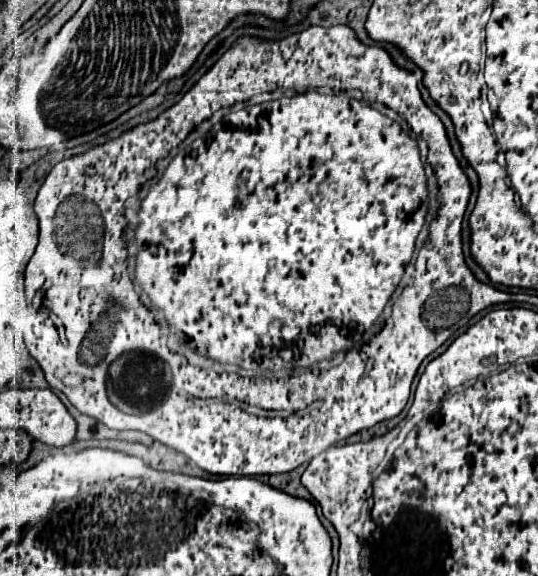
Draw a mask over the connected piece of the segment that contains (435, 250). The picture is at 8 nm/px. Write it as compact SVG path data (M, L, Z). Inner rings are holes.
M335 25L335 26L333 26L333 27L329 27L329 29L325 29L325 27L309 27L309 29L307 29L307 31L303 31L303 33L293 33L293 34L291 34L291 35L289 35L289 36L288 36L288 37L286 37L286 38L283 38L283 39L281 39L281 40L278 40L278 41L275 41L275 43L267 43L267 41L259 41L259 39L253 39L253 37L241 37L241 39L239 39L239 41L237 41L237 43L235 43L235 45L233 45L233 47L231 47L231 49L229 49L229 51L227 51L227 53L225 53L225 55L223 55L223 57L221 57L221 59L219 59L219 61L217 61L217 63L215 63L215 65L213 65L213 67L211 67L211 69L209 69L209 71L207 71L207 73L205 73L205 75L203 75L203 77L201 77L201 79L199 79L199 81L197 81L197 83L195 83L195 85L193 85L193 89L191 89L191 91L189 91L189 93L185 93L185 97L183 97L183 99L181 99L181 101L179 101L179 103L177 103L177 105L173 105L173 107L171 107L171 109L169 109L169 111L165 111L165 113L161 113L161 115L159 115L159 117L157 117L157 119L155 119L155 121L151 121L151 123L145 123L145 125L139 125L139 127L135 127L135 129L131 129L131 131L127 131L127 133L123 133L123 135L121 135L121 137L119 137L119 139L115 139L115 141L109 141L109 143L105 143L105 145L101 145L101 147L91 147L91 149L89 149L89 151L87 151L87 153L83 153L83 155L77 155L77 157L71 157L71 159L63 159L63 161L61 161L61 163L57 163L57 165L55 165L55 167L53 167L53 171L51 171L51 173L49 173L49 175L47 175L47 179L45 179L45 183L43 183L43 185L41 185L41 189L39 189L39 195L37 195L37 201L35 201L35 213L37 213L37 217L39 217L39 245L37 245L37 247L39 247L39 249L43 249L43 247L45 247L45 253L43 253L43 251L37 251L37 255L33 255L33 257L31 257L31 261L29 261L29 262L28 262L28 264L27 264L27 266L26 266L26 268L25 268L25 287L41 287L41 291L37 291L37 293L29 293L29 297L27 297L27 299L29 299L29 302L27 302L27 304L28 304L28 305L27 305L27 306L28 306L28 307L29 307L29 316L28 316L28 318L27 318L27 319L26 319L26 321L24 321L24 322L23 322L23 324L24 324L24 325L25 325L25 326L24 326L24 327L26 327L26 328L25 328L25 329L26 329L26 334L25 334L25 336L24 336L24 340L25 340L25 343L26 343L26 347L27 347L27 349L29 349L29 353L31 353L31 357L33 357L33 359L35 359L35 361L37 361L37 363L39 363L39 365L41 365L41 369L43 369L43 373L45 373L45 379L47 379L47 383L49 383L49 385L51 385L51 387L53 387L53 389L57 389L57 391L61 391L61 393L65 393L65 395L67 395L67 399L69 399L69 401L71 401L71 403L73 403L73 405L75 405L75 407L77 407L77 409L79 409L79 411L81 411L81 413L85 413L85 415L89 415L89 417L93 417L93 419L97 419L97 421L101 421L101 423L105 423L105 425L107 425L107 427L109 427L109 429L117 429L117 431L125 431L125 429L133 429L133 431L143 431L143 433L147 433L147 435L149 435L149 437L153 437L153 439L155 439L155 441L161 441L161 443L163 443L163 445L169 445L169 447L173 447L173 449L177 449L177 451L181 451L181 453L185 453L185 455L187 455L187 457L189 457L189 459L191 459L191 461L193 461L193 463L197 463L197 465L199 465L199 467L201 467L201 469L203 469L203 471L207 471L207 473L213 473L213 475L273 475L273 473L287 473L287 471L293 471L293 469L297 469L297 467L299 467L299 465L303 465L303 463L305 463L305 461L311 461L311 459L313 459L313 457L315 457L315 455L319 455L319 453L321 453L321 451L325 451L325 449L327 449L327 447L329 447L329 445L335 445L335 443L339 443L339 441L343 441L343 439L347 439L347 437L351 437L351 435L355 435L355 433L359 433L359 431L363 431L363 429L369 429L369 427L373 427L373 425L377 425L377 423L381 423L381 421L387 421L387 419L393 419L393 417L395 417L395 415L399 415L399 413L401 413L401 411L403 411L403 407L405 407L405 405L407 405L407 399L409 399L409 389L411 389L411 386L412 386L412 383L413 383L413 377L415 377L415 373L417 373L417 369L419 369L419 365L421 365L421 361L423 361L423 359L425 359L425 357L427 357L427 355L429 355L429 354L431 354L431 353L432 353L432 352L433 352L433 351L434 351L434 350L436 350L436 349L439 349L439 347L441 347L441 345L443 345L443 343L445 343L445 341L447 341L447 339L449 339L449 337L451 337L451 335L453 335L453 333L457 333L457 331L459 331L459 327L465 327L465 325L467 325L467 321L469 321L469 319L471 319L471 317L473 317L473 315L477 315L477 313L479 313L479 311L483 311L483 309L487 309L487 307L493 307L493 305L499 305L499 303L507 303L507 301L517 301L517 295L509 295L509 293L503 293L503 291L497 291L497 289L493 289L493 287L491 287L491 285L485 285L485 283L479 283L479 281L477 281L477 279L475 279L475 277L473 277L473 275L471 275L471 271L469 271L469 267L467 267L467 265L465 265L465 257L463 257L463 249L461 249L461 221L463 221L463 215L465 215L465 209L467 209L467 201L469 201L469 195L471 195L471 189L469 189L469 181L467 181L467 177L465 177L465 173L463 173L463 171L461 171L461 167L459 167L459 163L457 163L457 159L455 159L455 155L453 155L453 151L451 151L451 147L449 147L449 139L447 139L447 135L445 135L445 127L443 127L443 123L441 123L441 121L439 121L439 117L437 117L437 115L435 115L435 113L433 113L433 111L431 111L431 109L429 109L429 107L427 107L427 105L425 105L425 103L423 103L423 99L421 99L421 93L419 93L419 81L417 81L417 79L415 79L415 75L413 75L413 73L409 73L409 71L403 71L403 69L399 69L399 67L395 67L395 65L393 65L393 61L391 61L391 59L389 59L389 53L387 53L387 51L383 51L383 49L381 49L381 47L380 47L380 46L379 46L379 45L377 45L377 44L375 44L375 45L373 45L373 46L366 46L366 45L364 45L364 44L363 44L363 43L361 43L361 41L359 41L359 39L357 39L357 37L356 37L356 35L355 35L355 32L354 32L354 31L353 31L353 29L351 29L351 27L349 27L349 26L348 26L348 25ZM315 87L331 87L331 89L333 89L333 91L335 91L335 93L339 93L339 91L346 91L346 95L319 95L319 93L313 93L313 91L309 91L309 89L315 89ZM287 89L293 89L293 91L295 91L295 93L297 93L297 95L283 95L283 97L281 97L281 96L282 96L282 94L283 94L283 93L285 93L285 91L287 91ZM239 101L247 101L247 102L246 102L246 104L249 104L249 105L255 105L255 107L249 107L249 105L247 105L247 107L245 107L245 109L241 109L241 111L237 111L237 113L229 113L229 112L231 112L231 111L232 111L232 109L233 109L233 108L235 108L235 109L236 109L236 108L237 108L237 107L236 107L236 106L231 106L231 105L235 105L235 103L239 103ZM400 115L401 115L401 117L402 117L402 118L403 118L403 119L404 119L404 120L405 120L405 121L406 121L406 122L407 122L407 124L408 124L408 130L409 130L409 131L411 131L411 132L413 132L413 133L414 133L414 134L417 134L417 135L419 135L419 136L418 136L418 137L417 137L417 141L418 141L418 146L419 146L419 149L417 149L417 141L415 141L415 137L413 137L413 135L411 135L411 133L409 133L409 131L407 131L407 129L401 129L401 125L397 125L397 123L393 123L393 122L398 122L398 123L401 123L401 122L402 122L402 121L403 121L403 120L402 120L402 118L401 118L401 117L400 117ZM181 141L184 141L184 142L183 142L183 147L185 147L185 146L187 146L187 145L190 145L190 144L191 144L191 143L192 143L192 142L193 142L193 145L191 145L191 147L189 147L189 149L185 149L185 151L183 151L183 153L179 153L179 155L177 155L177 157L175 157L175 159L173 159L173 161L171 161L171 159L172 159L172 156L171 156L171 155L169 155L169 153L171 153L171 151L173 151L173 149L177 149L177 147L179 147L179 145L181 145ZM157 168L158 168L158 169L160 169L160 170L161 170L161 171L162 171L162 170L164 170L164 169L165 169L165 171L164 171L164 172L163 172L163 173L162 173L162 174L161 174L161 175L160 175L160 174L159 174L159 176L158 176L158 181L157 181L157 183L155 183L155 185L151 185L151 189L149 189L149 193L147 193L147 191L148 191L148 188L149 188L149 186L150 186L150 184L151 184L151 181L149 181L149 179L153 179L153 177L155 177L155 175L157 175ZM146 193L147 193L147 197L145 197L145 199L143 199L143 201L141 201L141 283L139 283L139 285L141 285L141 287L143 287L143 289L145 289L145 291L147 291L147 293L149 293L149 297L151 297L151 301L153 301L153 306L154 306L154 308L156 308L156 310L157 310L157 313L159 313L159 314L160 314L160 315L162 315L162 316L163 316L163 317L165 317L165 320L166 320L166 322L167 322L167 326L168 326L168 328L169 328L169 329L170 329L170 330L171 330L171 331L174 331L174 332L178 332L178 331L179 331L179 333L181 333L181 335L185 335L185 337L187 337L187 339L189 339L189 343L191 343L191 347L193 347L193 349L197 349L197 353L201 353L201 355L207 355L207 357L211 357L211 359L215 359L215 361L241 361L241 363L243 363L243 367L245 367L245 369L251 369L251 371L255 371L255 373L265 373L265 375L261 375L261 376L260 376L260 377L255 377L255 379L253 379L253 377L241 377L241 375L237 375L237 373L233 373L233 375L229 375L229 373L217 373L217 371L213 371L213 375L215 375L215 377L213 377L213 379L209 379L209 381L207 381L207 383L205 383L205 375L195 375L195 371L193 371L193 359L187 359L187 357L185 357L185 355L183 355L183 357L179 357L179 361L181 361L181 367L173 367L173 391L169 391L169 395L189 395L189 399L165 399L165 403L161 403L161 407L157 407L157 411L149 411L149 415L121 415L121 411L117 411L117 407L113 407L113 405L111 405L111 403L109 403L109 399L107 399L107 395L105 395L105 379L107 379L107 372L108 372L108 368L109 368L109 363L111 363L111 361L113 361L113 359L117 359L117 357L119 357L119 355L121 355L121 353L125 353L125 351L135 351L135 349L137 349L137 339L135 339L135 335L133 335L133 331L137 331L137 325L133 325L133 315L129 315L129 299L137 299L137 297L139 297L139 295L137 295L137 293L135 293L135 291L133 291L133 285L131 285L131 279L129 279L129 273L127 273L127 265L125 265L125 261L127 261L127 239L125 239L125 236L126 236L126 237L127 237L127 238L128 238L128 239L129 239L129 240L130 240L130 241L132 241L132 244L128 244L128 251L129 251L129 253L130 253L130 252L133 252L133 253L134 253L134 254L136 254L136 253L137 253L137 252L138 252L138 251L139 251L139 250L140 250L140 249L137 249L137 247L136 247L136 242L135 242L135 238L134 238L134 230L135 230L135 228L136 228L136 227L137 227L137 225L138 225L138 223L139 223L139 219L138 219L138 216L137 216L137 204L138 204L138 201L139 201L139 200L141 200L141 199L142 199L142 198L143 198L143 197L144 197L144 196L145 196L145 194L146 194ZM87 259L101 259L101 261L103 261L103 267L109 267L109 269L111 269L111 271L109 271L109 273L111 273L111 277L109 277L109 275L107 275L107 277L105 277L105 273L103 273L103 267L101 267L101 281L97 281L97 275L95 275L95 273L93 273L93 267L83 267L83 263L81 263L81 261L87 261ZM395 287L397 287L397 289L396 289L396 293L395 293L395 294L397 294L397 295L398 295L398 293L399 293L399 292L400 292L400 291L401 291L401 290L402 290L402 289L403 289L403 291L401 291L401 295L399 295L399 297L397 297L397 307L401 307L401 311L399 311L399 315L397 315L397 307L395 307L395 317L391 317L391 319L389 319L389 321L385 321L385 323L389 323L389 325L385 325L385 323L383 323L383 327L381 327L381 329L379 329L379 333L377 333L377 335L373 335L373 337L371 337L371 339L369 339L369 341L363 341L363 347L361 347L361 351L357 351L357 355L349 355L349 353L347 353L347 365L331 365L331 369L325 369L325 365L323 365L323 369L321 369L321 371L319 371L319 369L315 369L315 363L319 363L319 361L323 361L323 359L331 359L331 357L333 357L333 355L335 355L335 353L341 353L341 351L347 351L347 349L351 349L351 347L353 347L353 343L355 343L355 339L359 339L359 337L367 337L367 335L369 335L369 333L371 333L371 327L373 327L373 323L375 323L375 321L377 321L377 319L379 319L379 315L381 315L381 313L383 313L383 309L385 309L385 305L387 305L387 301L389 301L389 299L391 299L391 295L393 295L393 291L395 291ZM105 291L109 291L109 301L107 301L107 299L105 299L105 297L101 297L101 295L105 295ZM109 303L111 303L111 311L113 311L113 313L119 313L119 311L125 311L125 315L121 315L121 317L119 317L119 315L115 315L115 319L113 319L113 317L101 317L101 315L105 315L105 307L109 307Z

